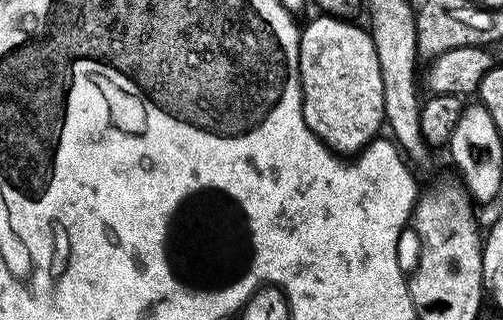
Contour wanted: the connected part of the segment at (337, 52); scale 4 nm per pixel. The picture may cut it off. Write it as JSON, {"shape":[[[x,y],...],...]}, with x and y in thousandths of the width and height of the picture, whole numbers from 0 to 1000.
{"shape":[[[676,50],[634,53],[602,72],[596,97],[600,363],[616,413],[654,469],[700,488],[750,428],[765,391],[759,213],[740,109],[726,84],[722,94]]]}

